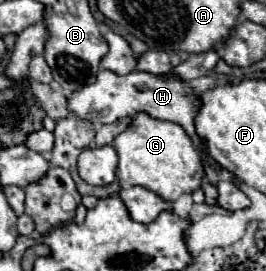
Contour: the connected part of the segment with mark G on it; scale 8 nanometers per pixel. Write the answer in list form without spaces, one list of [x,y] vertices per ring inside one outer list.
[[[146,112],[132,116],[128,128],[114,140],[118,154],[116,176],[126,184],[144,186],[168,202],[178,200],[186,192],[200,188],[204,178],[204,166],[200,154],[194,150],[190,136],[176,122],[164,122],[150,118]]]

